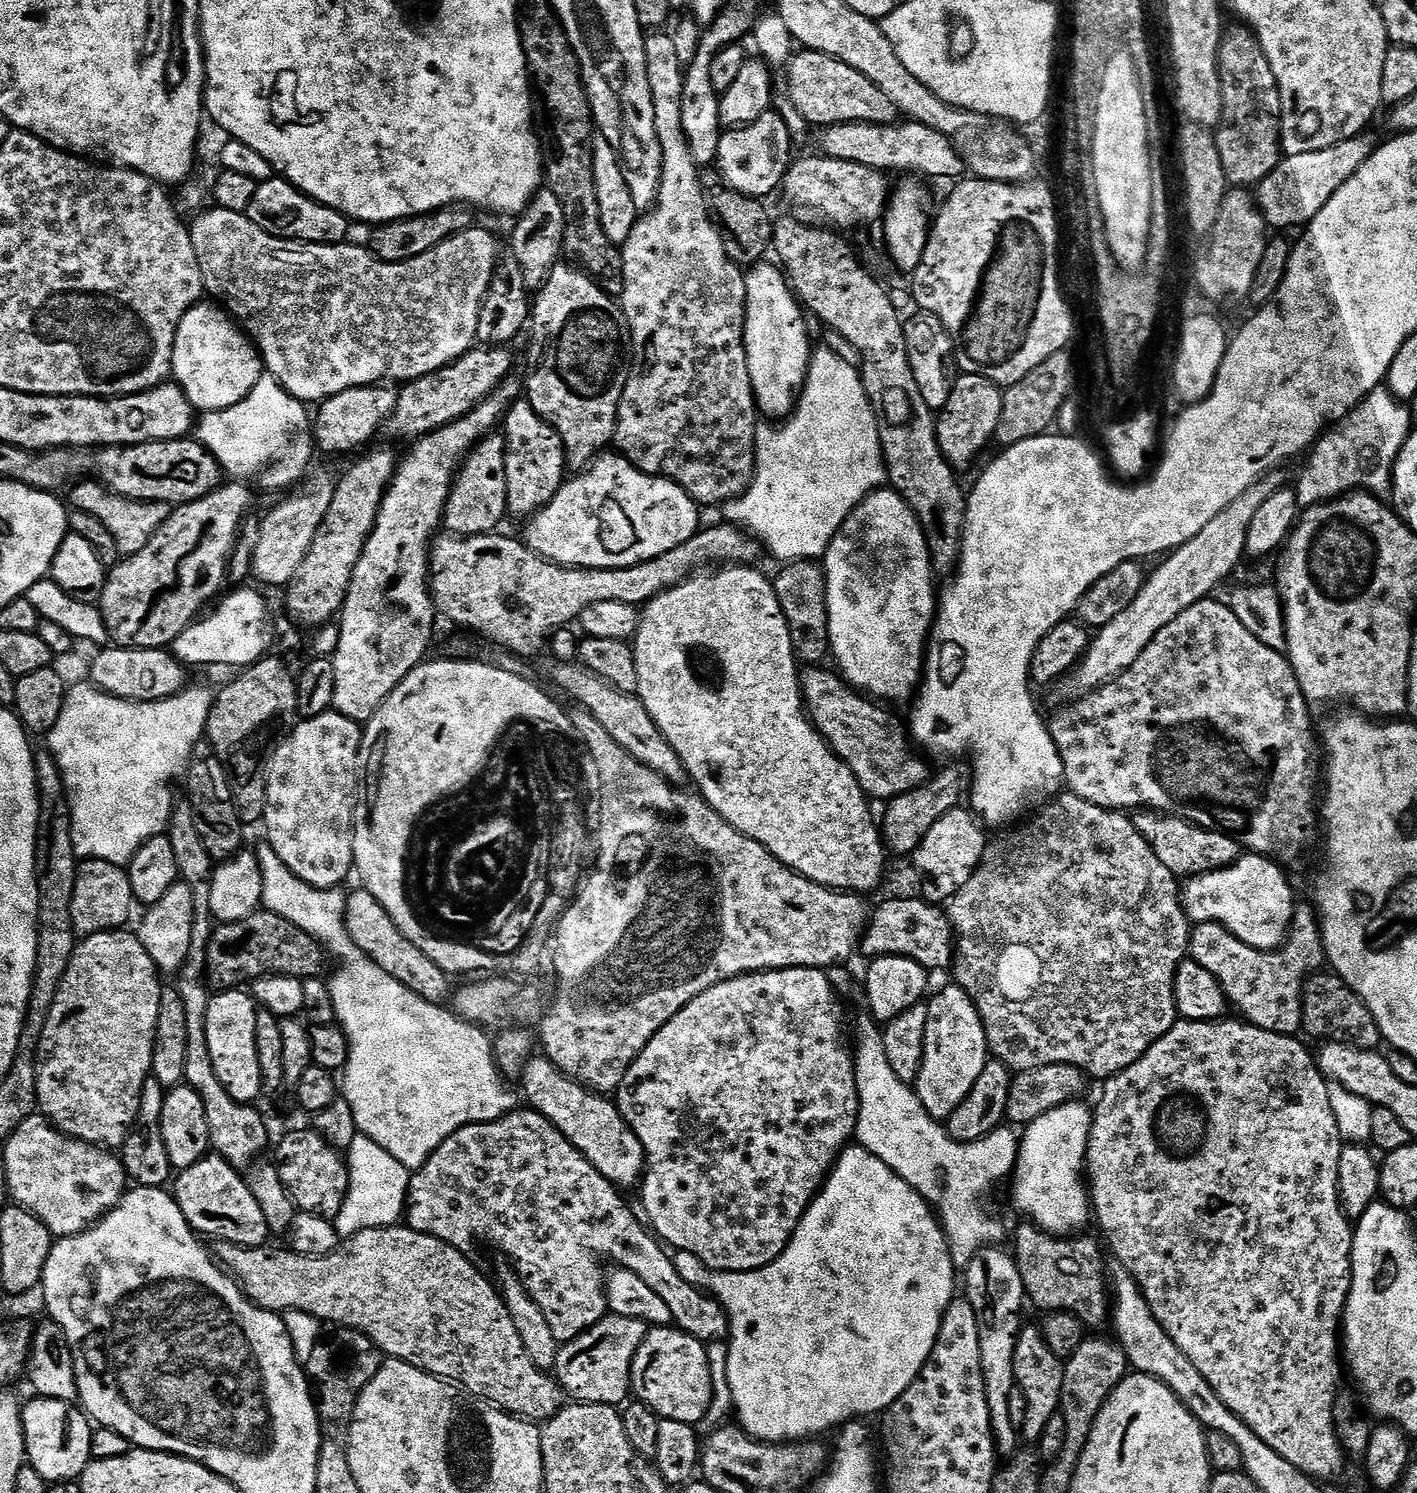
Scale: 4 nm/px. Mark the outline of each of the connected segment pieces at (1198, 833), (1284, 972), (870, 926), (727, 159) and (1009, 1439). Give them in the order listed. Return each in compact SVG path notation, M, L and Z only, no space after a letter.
M1150 808L1133 811L1131 822L1146 838L1146 842L1158 854L1158 862L1166 866L1177 878L1201 876L1214 870L1222 870L1239 860L1242 855L1240 843L1224 832L1214 832L1211 828L1197 828L1189 820L1170 816L1167 812L1154 812Z
M1297 903L1286 943L1271 952L1246 946L1221 924L1198 924L1190 932L1190 956L1202 970L1210 970L1218 978L1229 1005L1237 1008L1247 1023L1274 1034L1296 1036L1303 1022L1304 981L1322 960L1320 921L1311 903Z
M891 898L871 913L862 932L862 952L868 958L901 956L918 962L929 970L953 967L956 955L956 937L948 913L943 907L923 898Z
M775 110L762 114L758 122L750 122L745 128L729 128L718 142L715 167L720 168L720 176L727 187L747 196L765 198L779 189L784 176L794 163L794 145L786 122Z
M1000 1246L984 1248L968 1263L962 1276L962 1284L968 1287L966 1299L974 1306L980 1326L982 1346L982 1374L986 1382L986 1396L990 1406L992 1433L996 1439L996 1451L1001 1457L1016 1455L1018 1430L1010 1420L1010 1394L1018 1387L1014 1374L1014 1350L1018 1346L1022 1321L1020 1315L1026 1305L1026 1293L1022 1274L1011 1251L1003 1252Z

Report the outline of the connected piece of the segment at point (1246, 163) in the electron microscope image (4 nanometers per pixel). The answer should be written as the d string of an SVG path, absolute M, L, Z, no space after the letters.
M1243 23L1225 27L1220 37L1220 81L1224 87L1224 117L1215 133L1222 170L1229 185L1256 186L1279 166L1280 91L1255 32Z

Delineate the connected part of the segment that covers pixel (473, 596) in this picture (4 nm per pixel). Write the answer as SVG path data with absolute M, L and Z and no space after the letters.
M719 523L713 528L701 527L696 535L682 542L682 546L674 546L674 550L666 550L666 554L658 558L629 568L567 568L540 556L520 538L511 540L501 534L444 534L435 541L430 552L432 602L443 619L445 616L501 644L496 646L509 653L529 658L538 655L543 648L545 651L552 633L579 621L582 610L594 606L594 602L621 600L643 606L709 565L755 565L760 552L762 556L760 541L735 524Z

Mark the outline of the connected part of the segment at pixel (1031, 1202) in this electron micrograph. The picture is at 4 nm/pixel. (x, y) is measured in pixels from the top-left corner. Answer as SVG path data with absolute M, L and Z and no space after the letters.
M1079 1099L1058 1106L1023 1129L1020 1153L1010 1177L1012 1200L1018 1211L1045 1232L1057 1236L1076 1234L1093 1215L1086 1183L1088 1140L1094 1115Z

